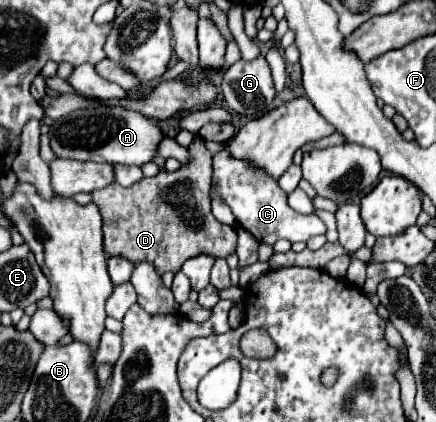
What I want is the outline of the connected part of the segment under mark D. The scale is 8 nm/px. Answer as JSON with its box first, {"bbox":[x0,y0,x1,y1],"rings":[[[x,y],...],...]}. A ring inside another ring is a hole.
{"bbox":[92,139,236,273],"rings":[[[194,139],[194,143],[188,147],[192,161],[186,167],[180,167],[178,171],[160,171],[156,177],[146,177],[138,187],[118,187],[118,183],[112,183],[110,187],[98,189],[92,193],[94,203],[98,205],[102,219],[104,219],[104,247],[108,255],[126,255],[132,263],[150,261],[154,263],[158,273],[174,271],[178,273],[182,263],[194,255],[206,253],[212,257],[228,257],[236,251],[236,229],[230,225],[220,223],[212,211],[210,211],[210,181],[212,181],[212,155],[204,149],[202,139]]]}

